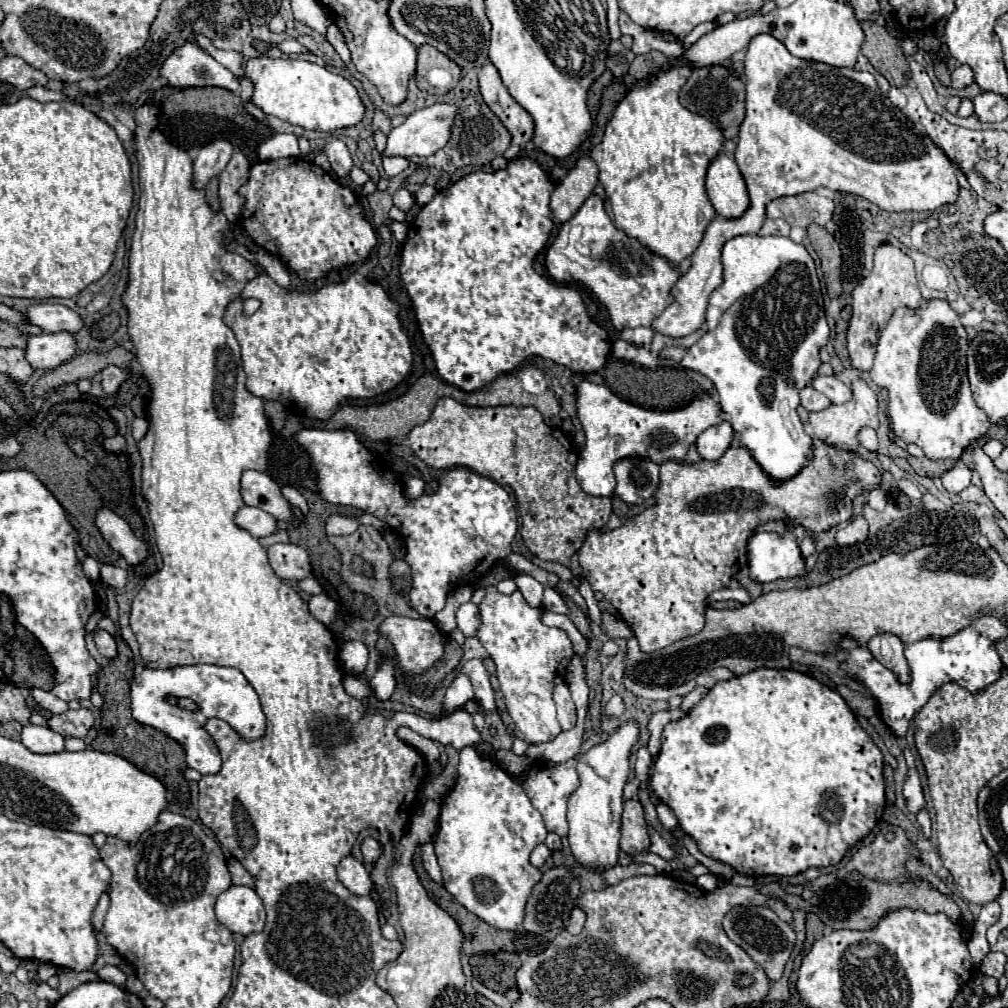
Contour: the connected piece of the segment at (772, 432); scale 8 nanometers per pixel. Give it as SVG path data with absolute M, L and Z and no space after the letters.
M738 235L726 241L722 249L722 265L724 265L724 283L710 295L706 325L708 333L694 343L680 363L660 361L646 347L632 345L624 339L616 339L612 353L616 359L638 363L644 367L688 367L694 369L708 379L712 379L720 405L730 421L732 429L740 435L742 447L746 447L752 459L766 471L766 475L780 483L798 475L806 463L814 457L814 441L806 435L804 425L796 413L800 405L800 389L804 389L818 367L822 365L818 353L828 343L830 327L824 317L824 299L820 293L820 279L816 273L814 259L806 251L804 245L794 243L790 237L760 237L760 235Z

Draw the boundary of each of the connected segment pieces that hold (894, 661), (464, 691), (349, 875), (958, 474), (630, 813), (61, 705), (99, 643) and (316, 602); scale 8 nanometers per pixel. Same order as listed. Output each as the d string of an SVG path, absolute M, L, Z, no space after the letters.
M880 633L868 641L868 649L884 667L894 671L902 683L910 681L910 669L904 657L904 643L896 635Z
M456 675L442 701L442 717L452 715L456 709L460 709L472 697L474 697L474 691L472 691L472 683L468 681L468 677Z
M352 855L344 857L338 865L338 879L344 883L346 889L350 889L354 895L368 895L374 887L368 869L362 861L354 859Z
M956 463L952 469L948 469L942 475L942 485L948 493L960 493L962 489L966 489L970 485L970 475L972 475L972 471L966 465Z
M638 799L624 801L624 813L622 813L622 839L620 849L628 855L638 855L648 849L648 833L646 833L646 821L644 821L644 809Z
M32 689L30 691L36 705L48 713L66 713L68 711L68 703L58 699L56 695L52 695L50 691L44 691L44 689Z
M98 629L96 635L94 635L94 641L96 641L96 647L98 647L98 653L106 659L114 659L116 657L116 641L114 637L104 631L104 629Z
M314 595L310 601L308 601L308 607L310 607L310 613L322 621L324 625L332 623L336 619L336 609L338 605L328 597L328 595Z

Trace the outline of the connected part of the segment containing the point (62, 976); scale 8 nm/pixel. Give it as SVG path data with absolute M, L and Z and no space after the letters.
M58 969L58 979L60 979L60 987L58 987L58 991L62 993L62 995L66 995L68 991L72 991L72 989L76 989L78 985L82 985L82 983L88 983L88 981L96 981L98 979L98 975L94 973L94 971L80 971L80 973L76 973L76 971L70 971L70 969Z

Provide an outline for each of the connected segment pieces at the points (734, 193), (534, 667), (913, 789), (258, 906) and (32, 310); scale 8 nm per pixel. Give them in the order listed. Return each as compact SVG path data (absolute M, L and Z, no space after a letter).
M718 153L706 173L706 193L720 217L740 217L748 205L746 183L738 171L738 165L726 153Z
M490 585L486 587L486 597L478 609L482 623L476 637L496 663L500 689L516 725L514 735L530 745L552 741L562 731L556 719L552 689L558 683L564 683L562 677L566 675L566 667L574 655L566 631L546 627L542 623L544 607L530 607L518 589L512 595L502 595Z
M904 749L904 757L908 763L908 779L904 783L904 799L906 799L906 807L912 815L916 815L920 809L924 809L926 801L924 801L924 793L922 793L922 785L920 785L920 777L918 771L914 767L914 757L908 749Z
M228 887L216 899L216 917L232 933L250 935L264 929L264 905L252 887Z
M58 303L30 305L24 311L24 315L32 325L42 327L44 333L60 333L60 331L78 333L84 327L82 317L74 309L58 305Z

